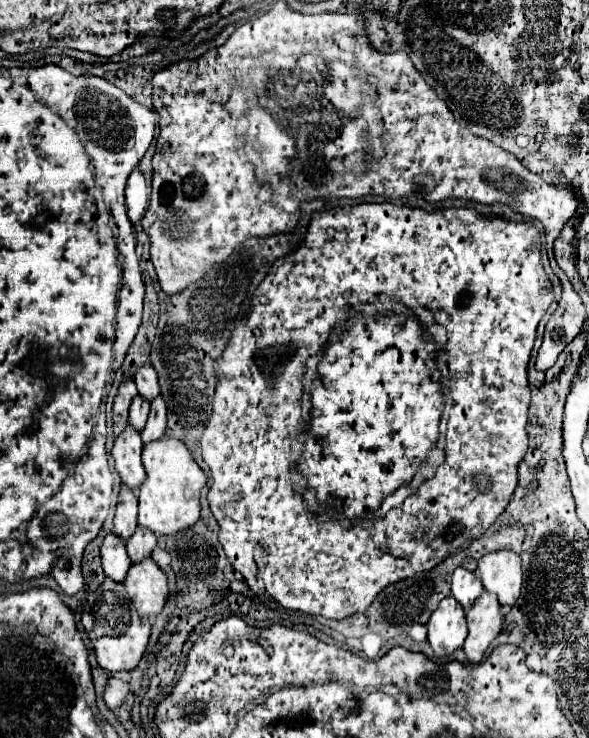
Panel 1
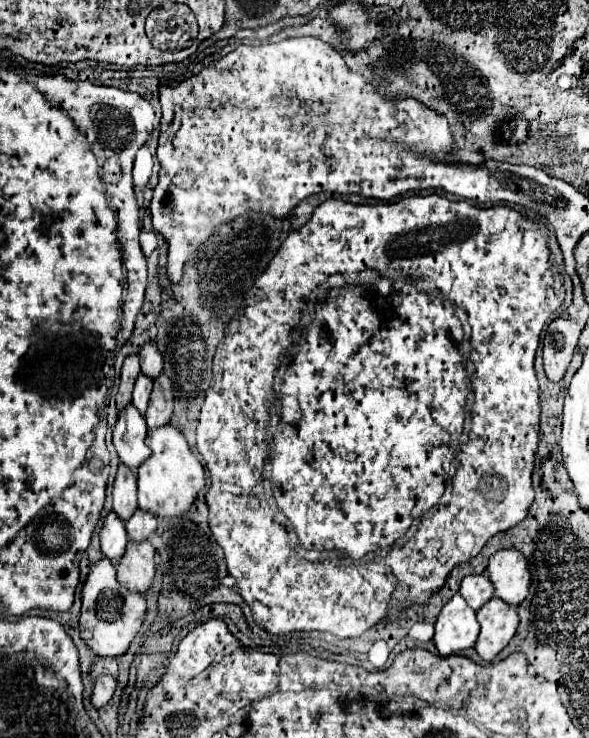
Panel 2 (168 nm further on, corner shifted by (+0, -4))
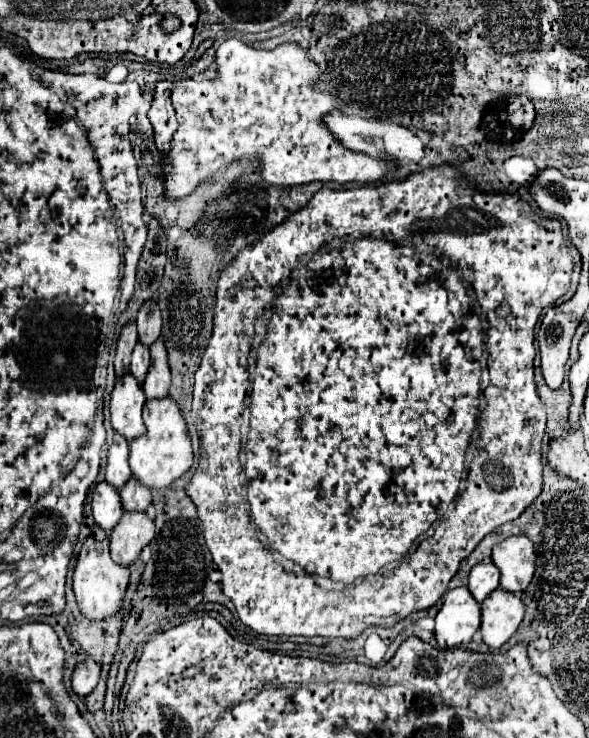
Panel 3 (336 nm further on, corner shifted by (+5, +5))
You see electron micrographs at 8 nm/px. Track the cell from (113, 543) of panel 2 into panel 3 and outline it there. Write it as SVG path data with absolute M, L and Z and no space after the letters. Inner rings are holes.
M98 482L92 492L92 512L94 512L96 524L102 530L110 532L122 516L122 504L120 504L118 490L110 488L110 484L106 482Z

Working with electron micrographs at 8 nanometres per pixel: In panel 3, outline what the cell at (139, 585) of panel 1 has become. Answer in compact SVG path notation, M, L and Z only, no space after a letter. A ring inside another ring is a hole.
M122 512L122 518L110 532L110 554L118 564L130 566L140 550L154 538L156 526L146 512Z

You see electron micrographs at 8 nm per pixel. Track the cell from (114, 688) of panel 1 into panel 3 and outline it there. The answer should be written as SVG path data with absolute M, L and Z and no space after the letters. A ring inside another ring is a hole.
M94 660L78 662L72 672L72 690L80 698L88 696L94 690L94 686L98 684L98 676L100 676L100 664L96 664Z

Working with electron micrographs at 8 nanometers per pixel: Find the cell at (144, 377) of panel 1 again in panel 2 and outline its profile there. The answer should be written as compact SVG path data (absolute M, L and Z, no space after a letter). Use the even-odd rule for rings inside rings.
M153 341L147 343L141 349L139 357L141 357L141 373L147 373L147 377L157 379L161 375L161 371L163 371L163 359L161 359L161 353L157 351L155 343Z

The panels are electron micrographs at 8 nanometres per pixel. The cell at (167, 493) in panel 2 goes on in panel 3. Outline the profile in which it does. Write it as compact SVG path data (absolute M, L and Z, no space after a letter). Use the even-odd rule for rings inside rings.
M166 396L162 400L148 400L144 406L144 424L146 434L136 436L130 442L130 468L132 474L140 480L140 484L148 488L166 488L174 480L178 480L186 470L190 470L194 462L192 442L188 436L188 426L184 416L180 414L178 404Z

